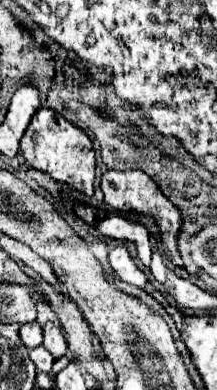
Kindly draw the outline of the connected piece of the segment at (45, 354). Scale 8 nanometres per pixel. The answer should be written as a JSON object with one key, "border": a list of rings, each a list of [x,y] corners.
{"border":[[[43,345],[31,349],[31,351],[29,351],[29,357],[33,359],[33,363],[37,365],[39,371],[45,371],[45,373],[47,373],[47,371],[53,367],[53,355],[51,355]]]}

